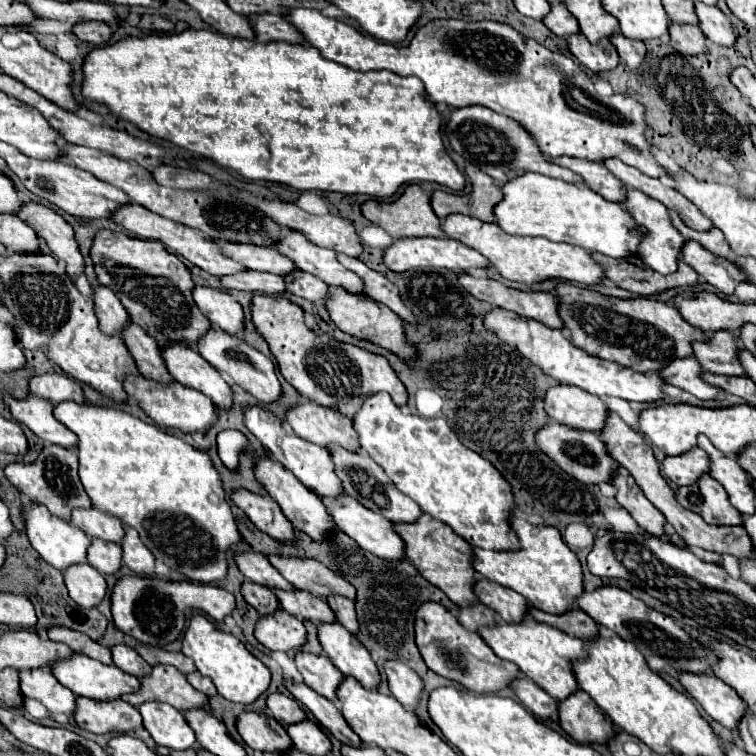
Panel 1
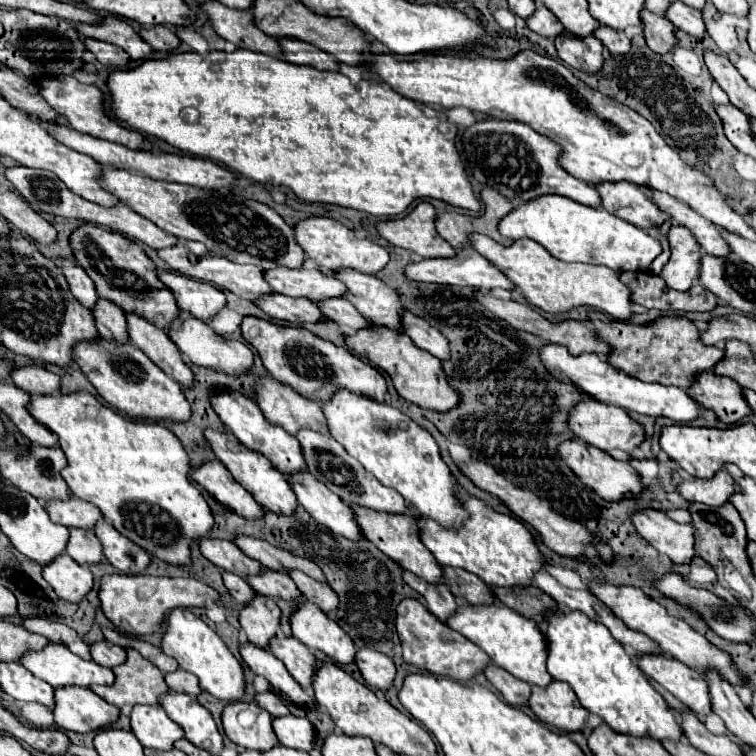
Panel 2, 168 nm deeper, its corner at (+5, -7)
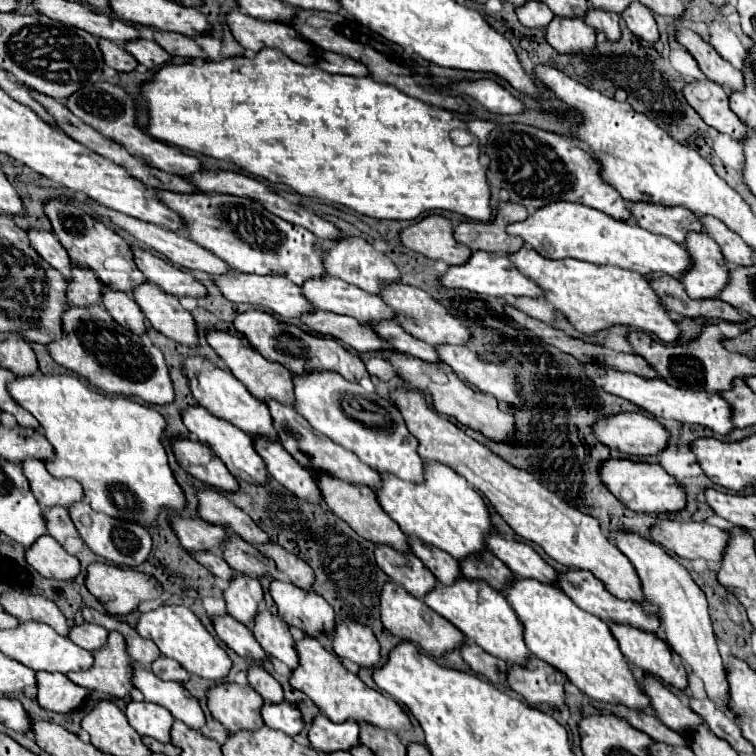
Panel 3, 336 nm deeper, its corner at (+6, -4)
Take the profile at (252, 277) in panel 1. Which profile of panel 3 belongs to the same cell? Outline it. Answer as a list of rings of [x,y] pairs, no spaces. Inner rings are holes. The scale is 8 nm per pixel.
[[[314,310],[306,312],[300,316],[300,320],[314,332],[324,334],[324,336],[334,336],[348,346],[352,346],[358,352],[382,352],[390,348],[384,340],[378,338],[378,334],[368,328],[358,324],[352,316],[342,316],[334,312],[324,312],[324,310]]]

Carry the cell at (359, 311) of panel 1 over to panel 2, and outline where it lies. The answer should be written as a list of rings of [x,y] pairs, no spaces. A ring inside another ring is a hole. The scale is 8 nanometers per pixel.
[[[375,327],[369,331],[361,329],[345,339],[353,351],[357,351],[361,357],[367,357],[373,365],[389,373],[393,387],[405,401],[411,401],[421,409],[431,409],[439,413],[451,411],[459,405],[459,393],[451,387],[451,383],[447,383],[447,375],[443,375],[441,359],[433,357],[427,351],[419,351],[405,333],[397,333],[387,327]]]

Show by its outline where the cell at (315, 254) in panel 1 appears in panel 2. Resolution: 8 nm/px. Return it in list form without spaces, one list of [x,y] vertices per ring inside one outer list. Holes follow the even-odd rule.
[[[339,271],[335,277],[347,283],[347,299],[375,325],[395,329],[403,333],[403,303],[399,291],[385,285],[375,275],[365,275],[359,271]]]

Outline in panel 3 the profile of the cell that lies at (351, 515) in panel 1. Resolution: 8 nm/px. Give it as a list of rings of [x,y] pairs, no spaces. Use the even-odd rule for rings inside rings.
[[[254,436],[256,452],[266,462],[266,468],[274,480],[278,480],[284,488],[288,488],[294,496],[308,504],[324,504],[322,492],[318,488],[318,480],[302,468],[278,442],[264,440]]]

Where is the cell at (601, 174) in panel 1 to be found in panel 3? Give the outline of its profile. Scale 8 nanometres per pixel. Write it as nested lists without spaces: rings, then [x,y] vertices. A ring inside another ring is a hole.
[[[632,202],[632,218],[648,232],[668,236],[670,240],[684,244],[684,236],[690,230],[702,230],[698,216],[680,206],[662,206],[652,202]]]

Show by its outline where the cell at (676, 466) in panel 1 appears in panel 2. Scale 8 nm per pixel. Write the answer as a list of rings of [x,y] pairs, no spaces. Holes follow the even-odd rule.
[[[719,471],[713,479],[683,481],[677,491],[687,501],[705,503],[709,507],[723,507],[725,503],[729,503],[729,497],[739,491],[739,487],[727,471]]]

